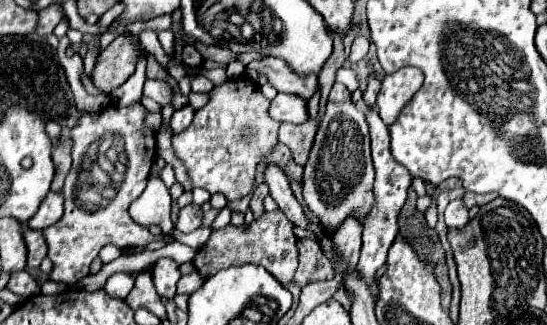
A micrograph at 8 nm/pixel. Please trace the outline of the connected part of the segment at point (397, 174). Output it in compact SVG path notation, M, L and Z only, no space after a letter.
M367 108L365 112L367 116L367 124L369 124L369 132L371 132L371 152L373 152L373 164L375 164L375 192L377 192L377 210L373 210L373 214L369 216L369 222L365 222L365 230L363 230L363 248L361 248L361 258L359 264L355 268L355 272L361 276L361 280L369 286L375 302L379 296L379 284L377 284L377 270L385 264L387 260L387 252L393 246L397 234L399 234L399 226L397 226L397 214L407 198L407 188L411 186L411 174L409 170L405 170L399 162L393 160L391 152L389 152L389 128L383 124L383 120L379 118L375 108Z

